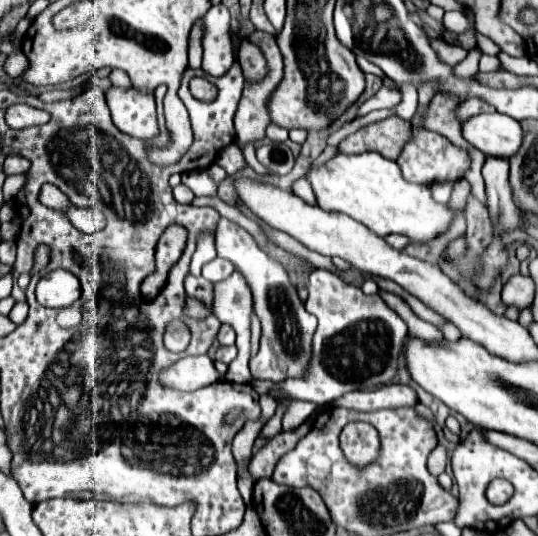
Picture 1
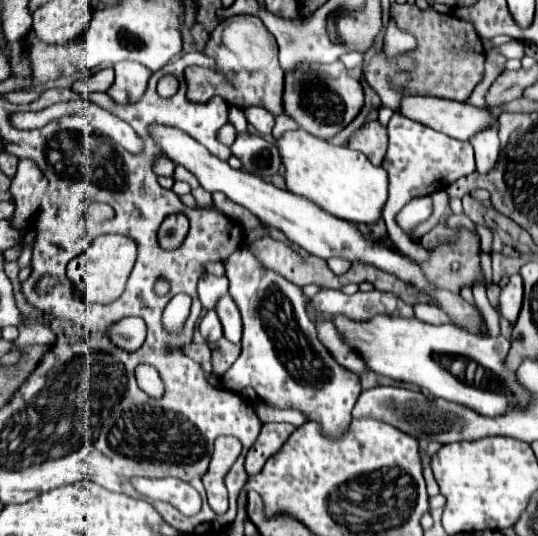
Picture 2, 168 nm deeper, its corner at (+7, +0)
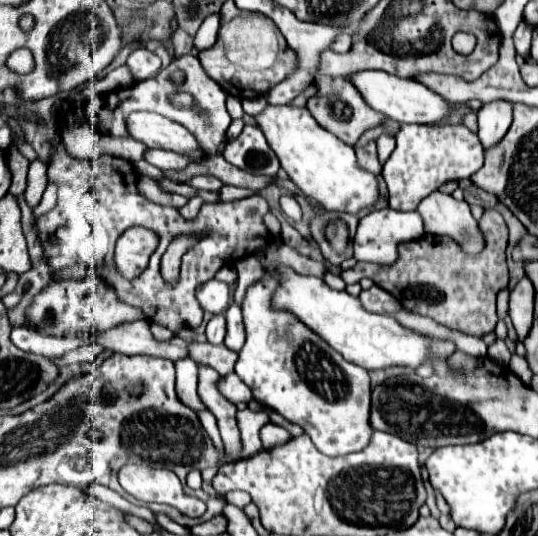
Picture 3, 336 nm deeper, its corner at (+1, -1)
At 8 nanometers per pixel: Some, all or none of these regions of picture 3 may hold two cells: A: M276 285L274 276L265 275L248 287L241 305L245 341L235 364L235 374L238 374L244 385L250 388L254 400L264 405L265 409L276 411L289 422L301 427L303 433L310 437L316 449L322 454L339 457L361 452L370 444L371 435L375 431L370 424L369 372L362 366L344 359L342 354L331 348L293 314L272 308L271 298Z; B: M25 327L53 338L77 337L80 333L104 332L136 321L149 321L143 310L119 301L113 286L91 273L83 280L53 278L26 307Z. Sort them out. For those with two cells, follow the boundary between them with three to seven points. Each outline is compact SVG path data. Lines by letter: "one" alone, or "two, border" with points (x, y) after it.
A: one
B: one

